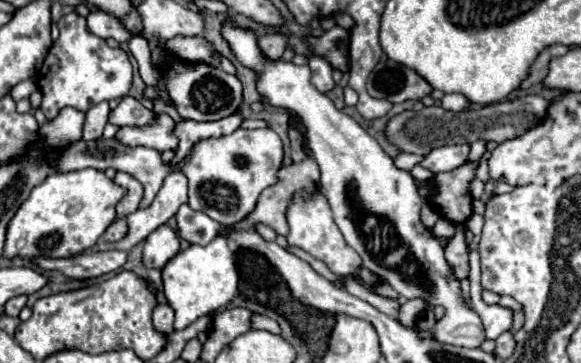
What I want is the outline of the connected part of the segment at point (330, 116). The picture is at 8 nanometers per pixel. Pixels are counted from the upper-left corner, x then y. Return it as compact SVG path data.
M226 25L222 33L238 61L258 73L258 91L264 99L276 107L296 111L302 117L308 149L322 171L320 191L328 199L334 221L346 243L362 257L364 267L386 281L398 295L406 299L424 299L428 307L444 307L442 319L434 325L434 337L440 343L480 347L486 339L482 321L462 299L460 281L454 277L452 265L444 257L444 245L420 219L424 197L420 197L412 175L398 169L376 139L310 85L308 65L266 61L260 55L252 31Z

